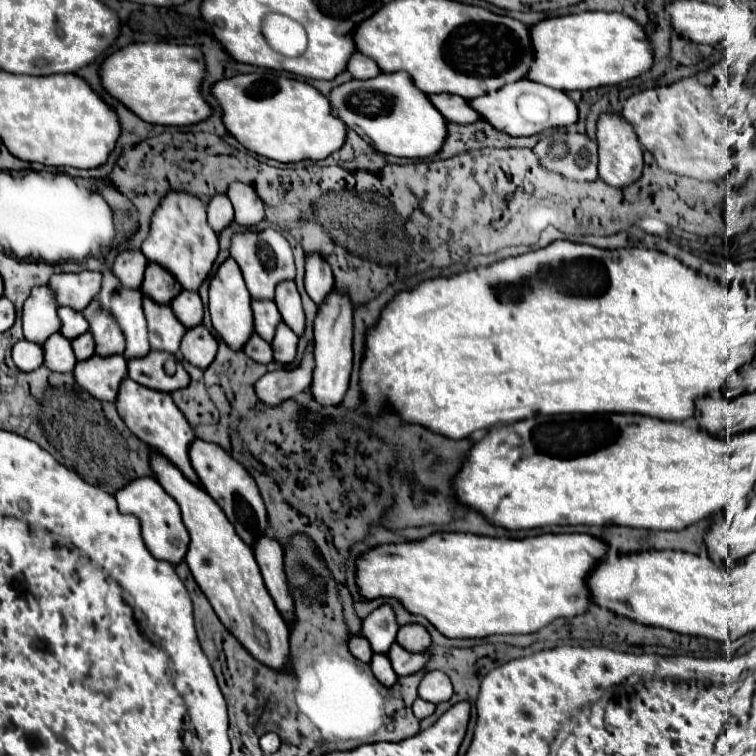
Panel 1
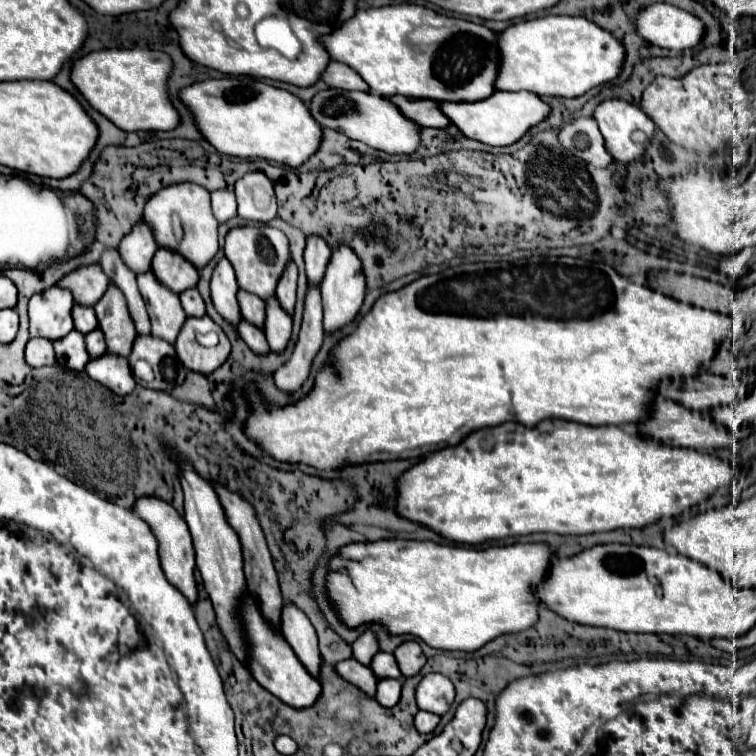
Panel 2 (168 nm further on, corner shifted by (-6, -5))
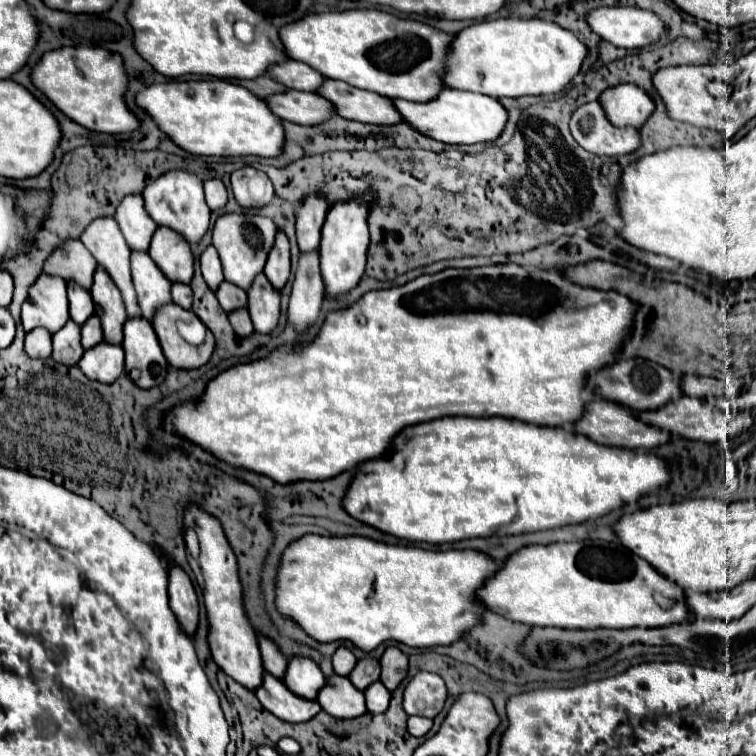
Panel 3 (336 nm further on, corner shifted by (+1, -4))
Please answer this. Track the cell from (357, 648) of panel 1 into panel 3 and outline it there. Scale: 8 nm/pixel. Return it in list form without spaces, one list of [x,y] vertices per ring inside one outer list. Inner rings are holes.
[[[330,676],[326,686],[318,694],[318,704],[322,706],[324,712],[328,712],[334,718],[348,720],[348,718],[358,718],[366,714],[364,706],[364,692],[356,690],[348,678],[340,676]]]

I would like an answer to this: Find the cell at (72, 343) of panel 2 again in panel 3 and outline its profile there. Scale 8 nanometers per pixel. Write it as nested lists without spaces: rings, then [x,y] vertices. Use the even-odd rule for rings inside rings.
[[[68,320],[62,330],[52,334],[52,342],[54,342],[52,358],[60,364],[74,366],[84,354],[84,348],[80,344],[80,326],[76,326],[76,322],[72,320]]]

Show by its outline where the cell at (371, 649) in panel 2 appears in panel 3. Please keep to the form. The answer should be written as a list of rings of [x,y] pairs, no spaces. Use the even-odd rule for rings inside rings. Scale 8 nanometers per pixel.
[[[340,646],[336,650],[336,654],[332,656],[332,668],[334,668],[334,672],[338,676],[348,676],[354,666],[356,666],[356,656],[348,648]]]

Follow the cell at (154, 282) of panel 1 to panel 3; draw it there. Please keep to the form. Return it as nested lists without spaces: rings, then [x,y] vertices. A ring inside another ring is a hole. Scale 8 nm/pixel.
[[[166,226],[158,228],[150,242],[148,254],[170,282],[190,284],[194,274],[194,258],[190,244],[184,240],[182,234]]]

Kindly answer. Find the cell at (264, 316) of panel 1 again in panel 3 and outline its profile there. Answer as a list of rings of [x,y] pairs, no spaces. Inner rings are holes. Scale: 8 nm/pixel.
[[[222,282],[216,290],[216,298],[220,302],[220,306],[226,310],[226,312],[232,312],[236,308],[244,308],[248,304],[246,300],[246,292],[240,290],[236,284],[230,284],[230,282]]]

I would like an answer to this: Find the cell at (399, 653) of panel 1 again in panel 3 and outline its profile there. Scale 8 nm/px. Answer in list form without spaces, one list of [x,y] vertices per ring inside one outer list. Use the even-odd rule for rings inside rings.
[[[362,658],[362,660],[358,660],[356,668],[352,670],[352,674],[348,678],[358,690],[364,692],[372,682],[376,682],[380,678],[380,662],[374,658]]]

